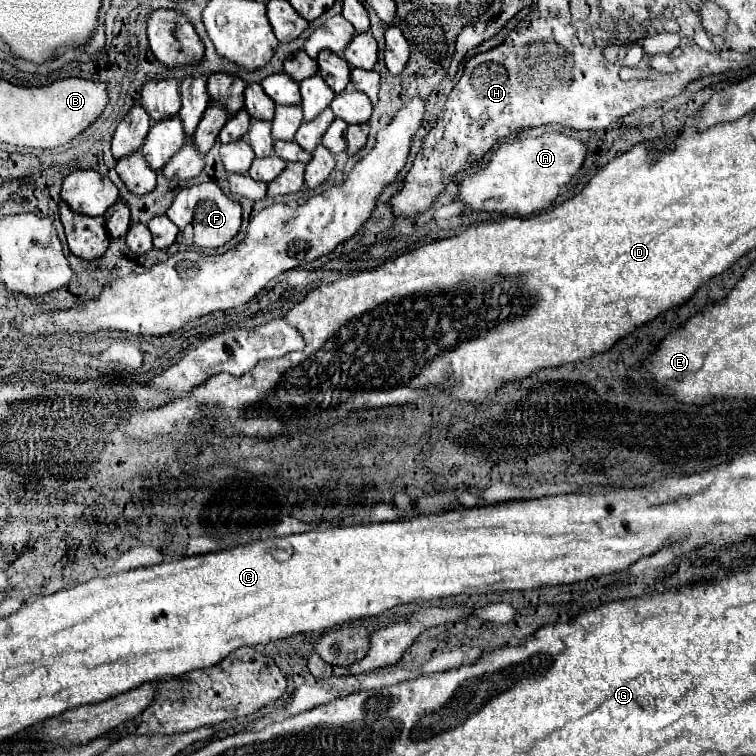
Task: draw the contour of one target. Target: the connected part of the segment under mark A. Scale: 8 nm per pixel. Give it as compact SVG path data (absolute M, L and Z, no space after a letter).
M546 133L532 139L522 139L514 143L502 143L494 149L488 165L478 173L464 177L458 183L458 197L464 205L464 213L516 213L516 215L532 215L558 197L560 187L564 187L572 175L580 169L586 155L586 145L578 139L572 139L562 133Z

